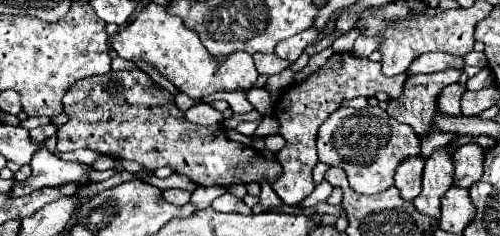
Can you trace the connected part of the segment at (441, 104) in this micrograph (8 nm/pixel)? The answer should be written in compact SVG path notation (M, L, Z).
M450 84L448 88L442 90L442 94L436 100L438 112L442 114L460 114L460 96L466 88L460 84Z

